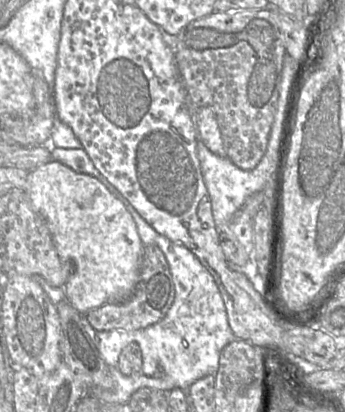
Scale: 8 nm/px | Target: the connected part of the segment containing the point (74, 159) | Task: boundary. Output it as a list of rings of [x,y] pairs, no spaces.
[[[55,147],[51,150],[51,157],[52,160],[63,163],[77,173],[91,175],[102,182],[132,215],[143,245],[155,244],[162,250],[173,278],[175,298],[172,306],[159,322],[144,329],[96,330],[83,314],[82,324],[104,362],[109,367],[117,367],[122,350],[130,343],[136,342],[140,346],[143,357],[142,373],[146,376],[153,376],[156,371],[161,369],[165,373],[162,377],[163,381],[173,381],[175,388],[188,390],[198,379],[206,375],[216,375],[221,351],[237,338],[229,326],[225,303],[209,271],[186,246],[159,234],[98,171],[83,148]]]

